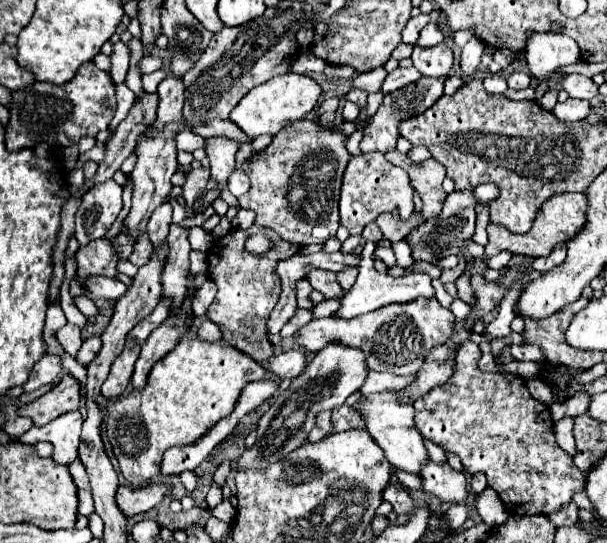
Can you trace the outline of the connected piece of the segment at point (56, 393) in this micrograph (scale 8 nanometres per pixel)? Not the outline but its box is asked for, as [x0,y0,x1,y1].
[16,375,80,427]

